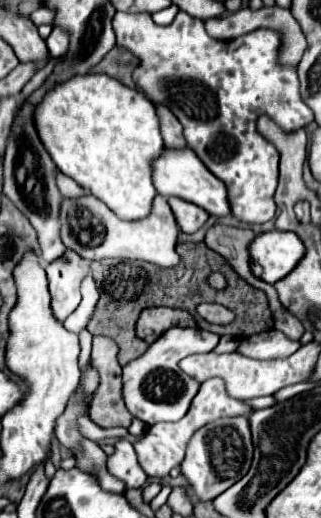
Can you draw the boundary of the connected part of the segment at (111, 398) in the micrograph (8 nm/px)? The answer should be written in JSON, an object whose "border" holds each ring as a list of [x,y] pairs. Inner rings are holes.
{"border":[[[93,337],[93,367],[99,373],[99,389],[89,403],[89,417],[103,429],[129,427],[133,417],[123,401],[121,365],[117,363],[117,345],[107,337]]]}

